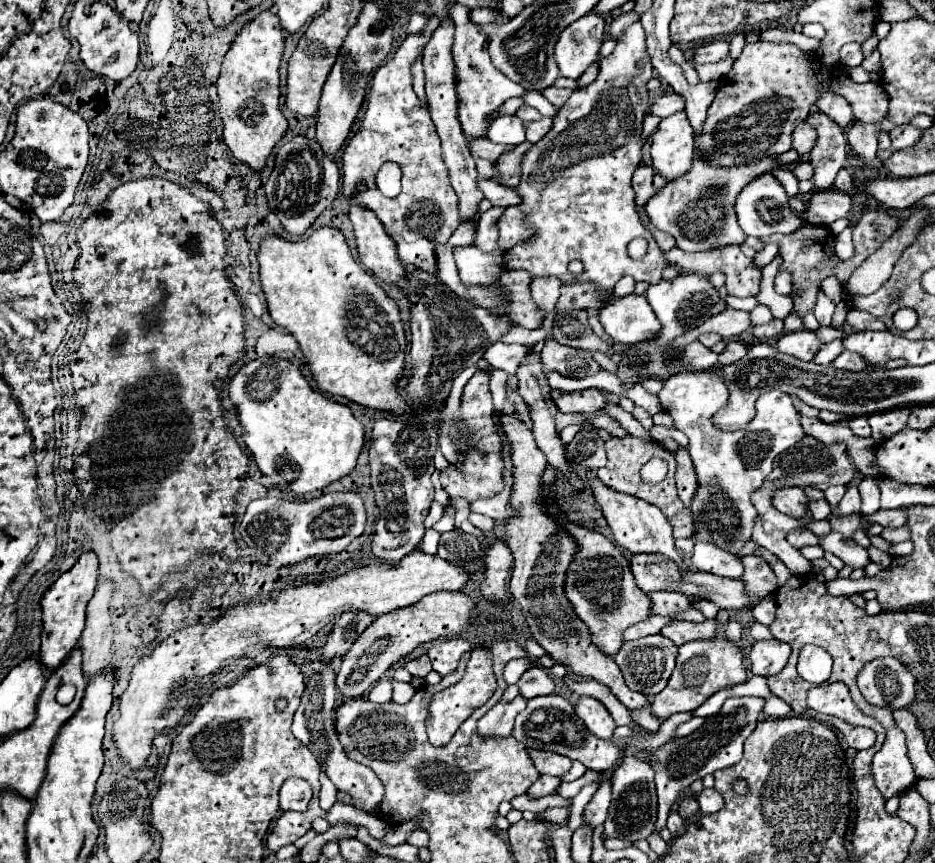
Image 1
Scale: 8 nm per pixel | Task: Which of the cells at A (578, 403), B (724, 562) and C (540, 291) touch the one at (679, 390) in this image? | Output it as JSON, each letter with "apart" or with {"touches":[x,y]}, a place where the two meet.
{"A":"apart","B":{"touches":[718,547]},"C":"apart"}

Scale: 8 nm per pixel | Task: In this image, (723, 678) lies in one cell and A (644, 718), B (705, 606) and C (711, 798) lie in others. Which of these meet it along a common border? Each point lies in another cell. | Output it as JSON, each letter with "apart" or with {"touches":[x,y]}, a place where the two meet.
{"A":{"touches":[654,715]},"B":"apart","C":"apart"}

